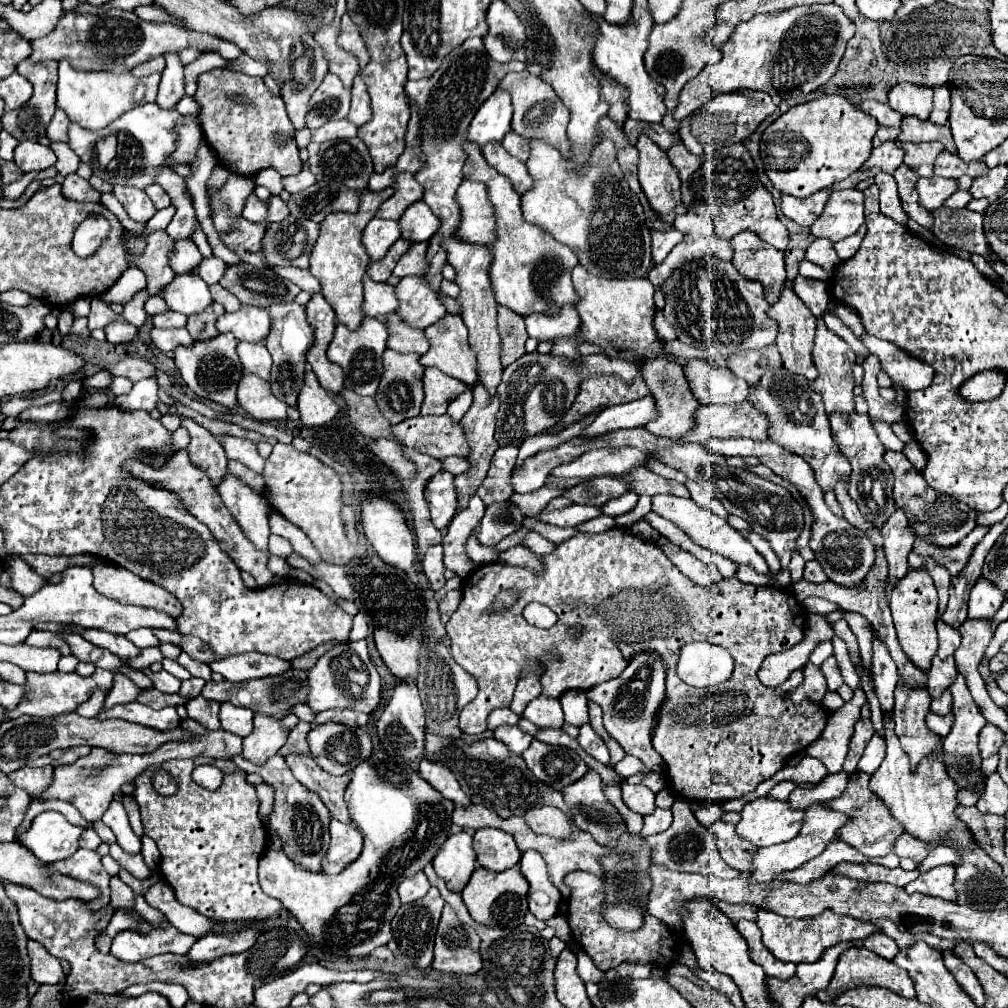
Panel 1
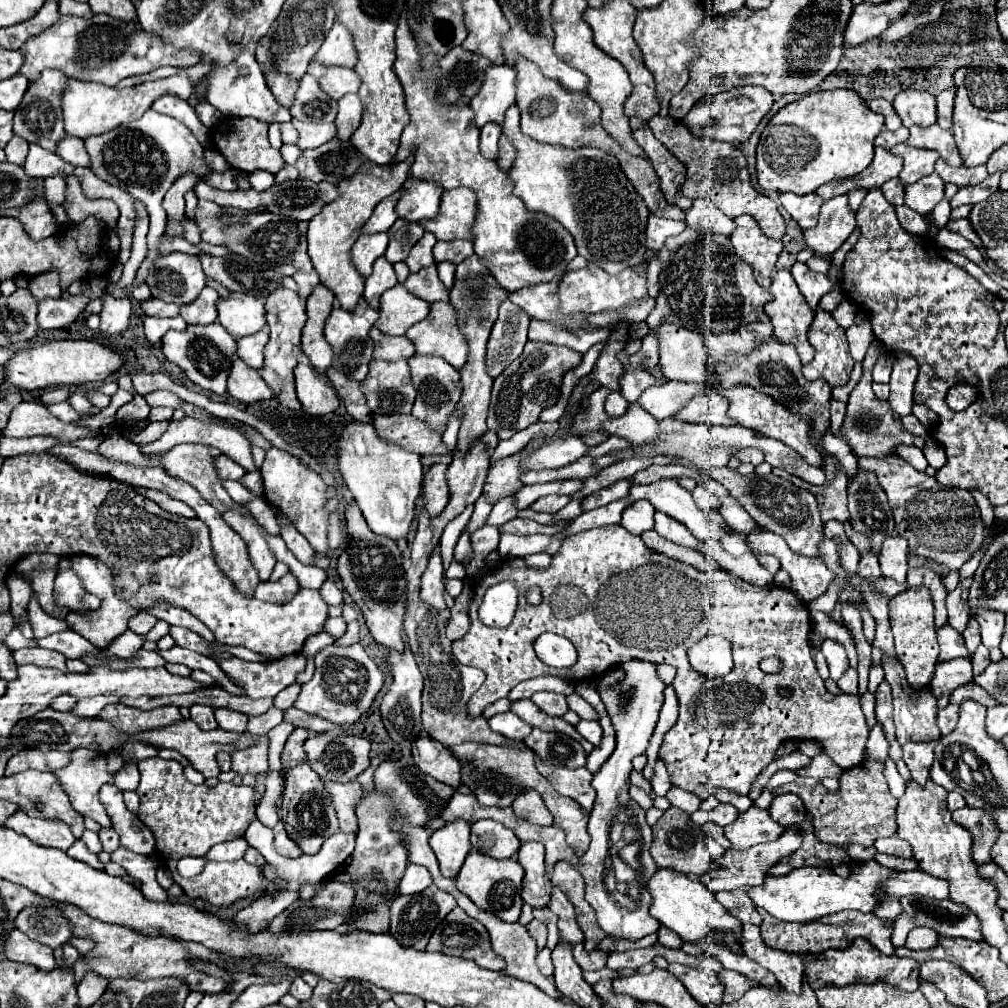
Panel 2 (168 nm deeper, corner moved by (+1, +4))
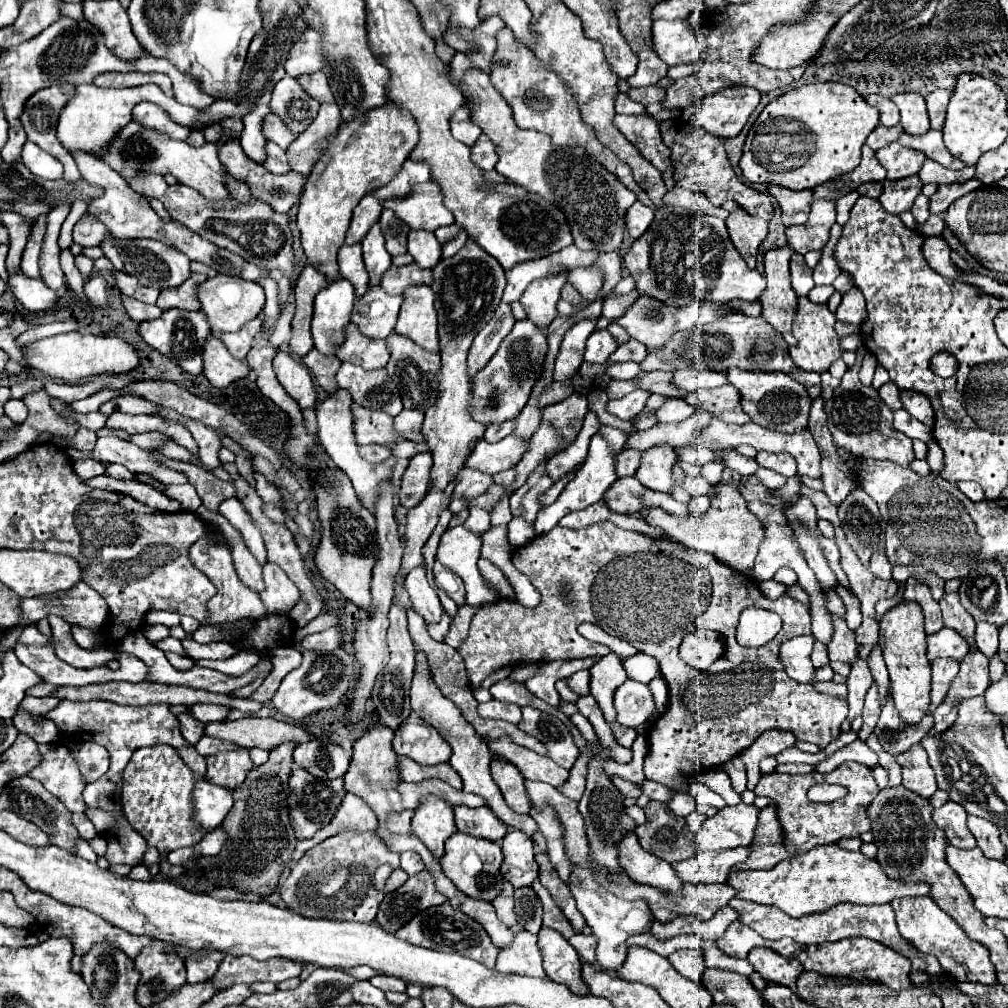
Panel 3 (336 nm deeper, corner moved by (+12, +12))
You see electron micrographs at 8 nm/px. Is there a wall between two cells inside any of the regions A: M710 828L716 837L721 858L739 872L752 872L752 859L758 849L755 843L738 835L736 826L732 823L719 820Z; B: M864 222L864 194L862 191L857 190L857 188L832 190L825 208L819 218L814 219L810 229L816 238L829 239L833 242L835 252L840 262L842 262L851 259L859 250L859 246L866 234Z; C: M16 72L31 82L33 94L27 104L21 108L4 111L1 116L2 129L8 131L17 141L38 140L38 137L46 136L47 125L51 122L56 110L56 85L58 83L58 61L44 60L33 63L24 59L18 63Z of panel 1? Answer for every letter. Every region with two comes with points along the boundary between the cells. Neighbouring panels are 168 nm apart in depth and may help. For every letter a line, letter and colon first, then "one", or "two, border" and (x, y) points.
A: one
B: two, border (864, 225), (849, 236), (833, 243)
C: one

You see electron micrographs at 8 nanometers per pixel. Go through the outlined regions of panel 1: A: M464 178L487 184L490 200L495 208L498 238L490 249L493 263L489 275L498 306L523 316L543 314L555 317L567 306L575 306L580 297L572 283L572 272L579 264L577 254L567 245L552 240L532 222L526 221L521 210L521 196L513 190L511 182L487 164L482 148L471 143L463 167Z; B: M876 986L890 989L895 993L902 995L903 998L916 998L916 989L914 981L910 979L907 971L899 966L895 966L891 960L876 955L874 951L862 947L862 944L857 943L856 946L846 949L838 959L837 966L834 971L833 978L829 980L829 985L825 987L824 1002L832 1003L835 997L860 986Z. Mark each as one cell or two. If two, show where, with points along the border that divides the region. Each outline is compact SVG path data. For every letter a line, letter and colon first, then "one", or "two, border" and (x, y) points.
A: one
B: one

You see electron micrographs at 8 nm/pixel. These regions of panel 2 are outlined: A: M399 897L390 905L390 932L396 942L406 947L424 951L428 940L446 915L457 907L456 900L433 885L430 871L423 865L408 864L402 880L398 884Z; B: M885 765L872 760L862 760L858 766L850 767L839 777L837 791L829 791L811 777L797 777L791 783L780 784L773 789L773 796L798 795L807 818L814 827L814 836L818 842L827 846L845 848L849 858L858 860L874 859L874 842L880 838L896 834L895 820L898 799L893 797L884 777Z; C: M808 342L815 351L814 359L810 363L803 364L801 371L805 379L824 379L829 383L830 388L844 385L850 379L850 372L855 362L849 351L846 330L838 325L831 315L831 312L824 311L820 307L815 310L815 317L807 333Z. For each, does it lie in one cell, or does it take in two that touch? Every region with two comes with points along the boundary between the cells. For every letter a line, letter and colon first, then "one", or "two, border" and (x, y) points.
A: two, border (432, 884), (417, 893), (399, 896)
B: two, border (873, 846), (853, 843), (845, 848)
C: one

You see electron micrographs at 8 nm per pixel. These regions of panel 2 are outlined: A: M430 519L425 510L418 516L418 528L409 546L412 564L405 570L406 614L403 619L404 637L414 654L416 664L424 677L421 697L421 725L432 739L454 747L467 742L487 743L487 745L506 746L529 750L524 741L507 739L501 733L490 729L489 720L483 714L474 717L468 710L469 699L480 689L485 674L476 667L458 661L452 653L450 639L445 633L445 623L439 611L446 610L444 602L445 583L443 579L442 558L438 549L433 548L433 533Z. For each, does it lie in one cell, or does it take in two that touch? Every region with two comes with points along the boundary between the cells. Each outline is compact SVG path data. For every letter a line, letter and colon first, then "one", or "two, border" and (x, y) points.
A: two, border (434, 549), (420, 577), (418, 596), (438, 611)

